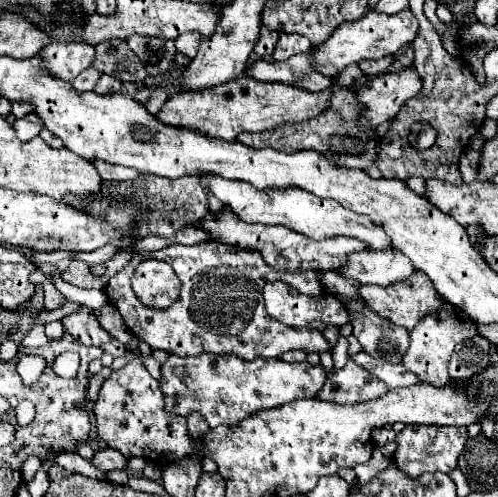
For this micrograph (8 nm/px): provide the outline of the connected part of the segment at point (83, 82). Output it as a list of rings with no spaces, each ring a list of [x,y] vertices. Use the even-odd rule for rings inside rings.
[[[88,67],[86,71],[82,71],[82,75],[78,75],[78,77],[72,81],[72,85],[74,85],[74,89],[78,89],[80,93],[82,93],[82,91],[92,91],[92,87],[96,85],[96,81],[98,81],[100,75],[102,75],[102,73],[98,73],[94,67]]]

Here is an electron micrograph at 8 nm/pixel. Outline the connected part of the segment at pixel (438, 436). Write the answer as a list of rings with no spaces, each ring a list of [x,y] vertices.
[[[406,425],[394,439],[396,451],[394,451],[394,463],[400,467],[410,479],[418,479],[422,473],[450,473],[456,469],[456,459],[462,453],[468,439],[466,427],[455,426],[428,426]]]

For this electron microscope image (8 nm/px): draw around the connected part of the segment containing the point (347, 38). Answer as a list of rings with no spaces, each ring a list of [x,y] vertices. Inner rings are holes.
[[[404,9],[396,15],[368,11],[366,17],[340,25],[336,33],[332,33],[330,41],[326,41],[326,45],[314,45],[312,67],[322,75],[332,77],[342,73],[348,65],[358,63],[360,59],[380,59],[386,55],[396,55],[404,45],[410,45],[416,39],[416,33],[418,21],[410,9]]]

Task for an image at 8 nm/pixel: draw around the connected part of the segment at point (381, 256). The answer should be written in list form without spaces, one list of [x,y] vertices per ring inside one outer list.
[[[388,249],[388,251],[382,251],[382,253],[358,251],[358,253],[346,255],[346,263],[338,271],[342,271],[342,275],[346,279],[358,281],[362,285],[382,285],[382,287],[386,287],[386,285],[392,285],[396,281],[404,281],[406,277],[410,277],[414,273],[414,265],[398,249]]]

